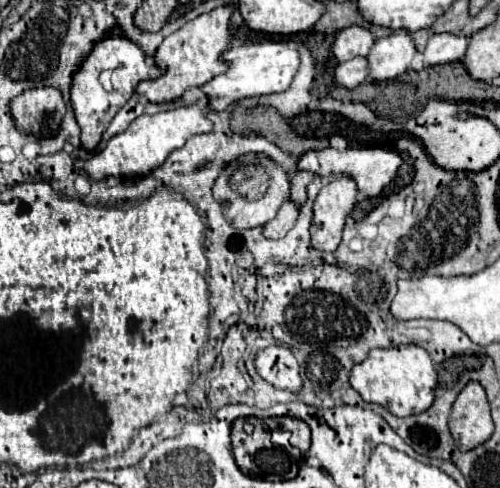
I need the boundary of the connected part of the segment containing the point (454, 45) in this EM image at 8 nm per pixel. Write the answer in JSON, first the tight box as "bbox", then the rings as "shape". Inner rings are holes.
{"bbox":[424,32,468,66],"shape":[[[432,32],[424,50],[424,66],[438,66],[462,60],[468,48],[468,38],[450,32]]]}

